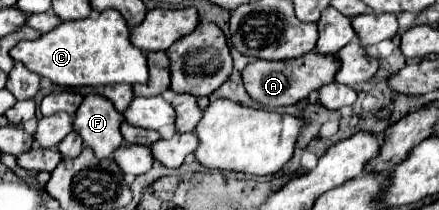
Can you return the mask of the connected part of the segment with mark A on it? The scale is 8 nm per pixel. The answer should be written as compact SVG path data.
M311 51L287 63L273 63L273 61L263 61L263 59L251 61L241 71L241 79L249 97L257 101L261 107L273 111L277 107L295 105L297 101L307 99L307 95L311 95L313 91L319 91L319 87L323 87L325 83L331 83L335 79L337 69L339 69L337 57L325 57L325 55L317 55L315 51Z

